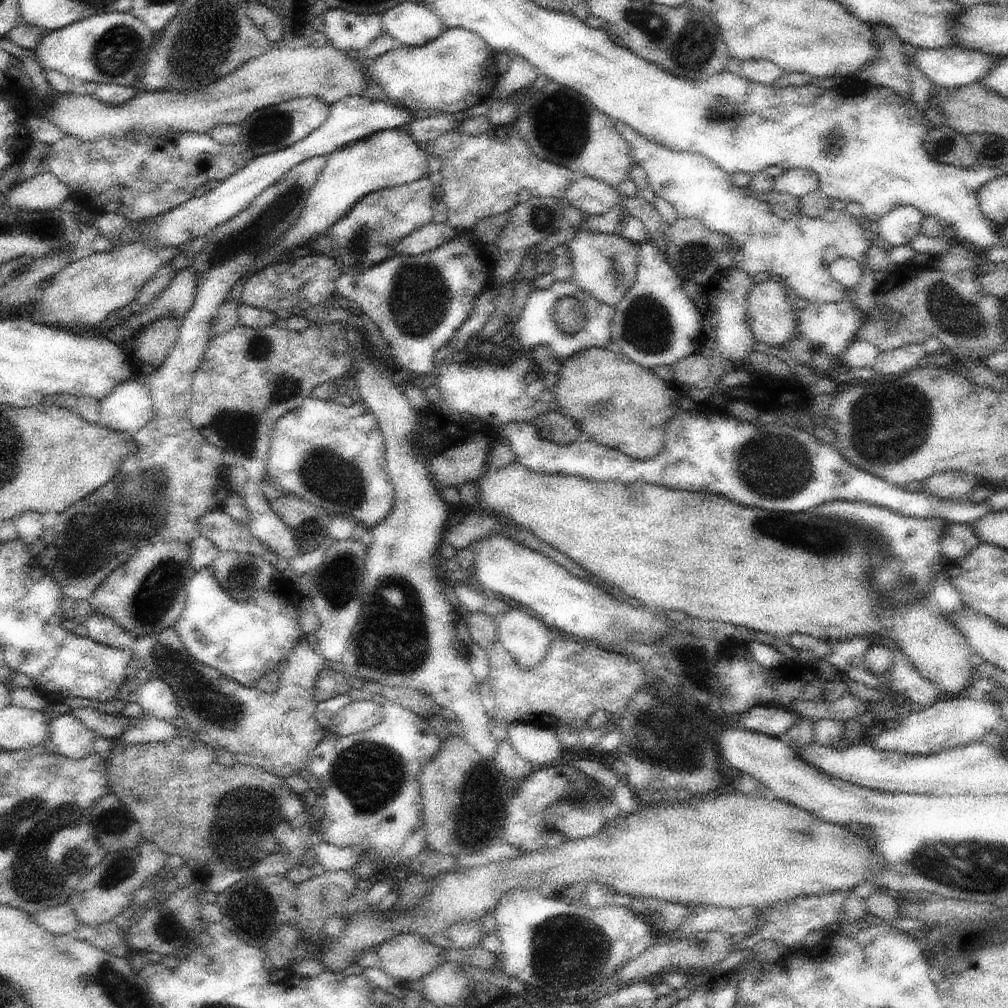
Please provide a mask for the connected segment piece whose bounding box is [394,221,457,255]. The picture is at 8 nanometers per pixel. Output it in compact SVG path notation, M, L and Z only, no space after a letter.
M432 221L422 228L415 230L406 238L402 238L394 248L394 254L419 255L436 250L444 242L450 242L456 238L457 230L448 223L438 223Z

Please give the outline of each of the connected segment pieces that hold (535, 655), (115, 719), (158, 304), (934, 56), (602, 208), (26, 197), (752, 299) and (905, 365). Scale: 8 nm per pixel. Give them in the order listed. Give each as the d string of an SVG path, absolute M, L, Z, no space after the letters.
M516 605L493 619L498 626L499 641L516 664L526 670L534 670L546 660L552 642L552 629L543 619Z
M76 707L70 710L76 720L80 720L86 728L109 739L120 739L120 736L134 724L120 714L106 714L91 707Z
M189 265L179 270L170 283L170 286L162 292L162 296L148 306L148 310L144 314L136 314L132 316L126 324L114 328L108 334L108 340L119 345L122 338L128 338L134 334L136 328L144 326L142 330L162 318L181 318L183 319L196 302L198 292L198 274L196 268Z
M951 46L940 50L918 48L908 60L926 74L933 85L960 88L981 82L982 76L992 70L999 57L976 49Z
M588 175L580 176L578 180L574 180L568 186L564 198L566 203L580 208L582 212L598 216L608 212L611 207L621 202L617 188Z
M44 169L40 173L35 174L20 185L17 185L7 195L6 200L2 200L6 206L18 208L18 210L26 210L26 212L36 212L36 210L54 210L60 209L60 206L70 197L70 189L59 178L56 178L49 169Z
M774 277L752 288L748 299L748 320L752 334L758 342L779 347L789 344L798 333L798 312L792 309L788 292L786 285Z
M904 344L902 348L892 351L882 351L878 362L874 363L874 370L878 374L896 374L904 376L904 372L912 370L920 360L928 358L924 344Z

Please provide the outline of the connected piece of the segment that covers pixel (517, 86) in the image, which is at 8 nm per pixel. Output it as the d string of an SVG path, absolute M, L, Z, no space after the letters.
M509 53L510 65L506 74L496 84L495 95L502 100L508 100L518 90L524 90L528 86L534 86L536 78L540 76L539 70L526 62L524 58Z

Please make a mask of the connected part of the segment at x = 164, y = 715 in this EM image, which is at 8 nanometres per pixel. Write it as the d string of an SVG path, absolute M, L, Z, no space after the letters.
M152 676L138 688L138 702L148 717L172 720L178 717L182 707L176 693L157 676Z

